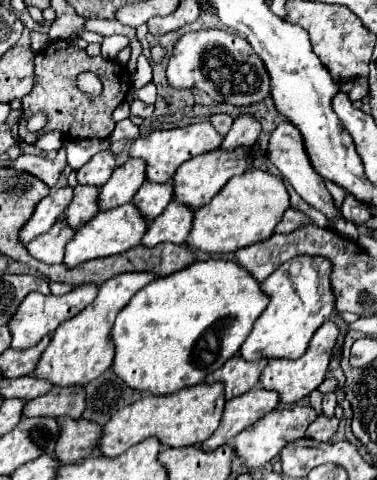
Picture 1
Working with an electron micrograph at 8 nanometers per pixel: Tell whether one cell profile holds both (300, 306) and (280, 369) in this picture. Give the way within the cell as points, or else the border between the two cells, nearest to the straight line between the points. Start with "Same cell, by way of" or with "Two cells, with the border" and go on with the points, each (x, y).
Two cells, with the border (268, 361), (272, 359), (297, 360), (297, 358), (304, 356), (313, 334), (328, 321)

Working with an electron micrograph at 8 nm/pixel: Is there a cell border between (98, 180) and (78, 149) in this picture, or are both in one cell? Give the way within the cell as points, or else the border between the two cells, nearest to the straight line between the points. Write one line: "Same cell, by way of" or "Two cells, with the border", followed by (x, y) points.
Two cells, with the border (77, 171), (80, 171), (80, 169), (83, 166), (85, 166), (85, 164), (88, 164), (97, 154), (110, 150)

